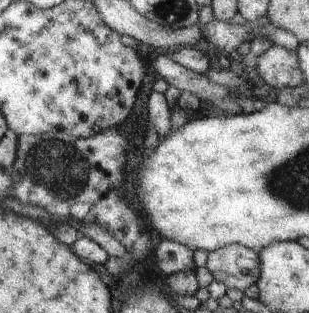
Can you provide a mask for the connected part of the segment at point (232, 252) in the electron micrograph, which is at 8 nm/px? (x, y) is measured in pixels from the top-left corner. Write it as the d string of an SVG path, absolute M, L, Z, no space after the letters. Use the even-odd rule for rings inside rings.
M227 245L209 252L206 266L227 288L244 290L259 279L259 255L245 245Z

